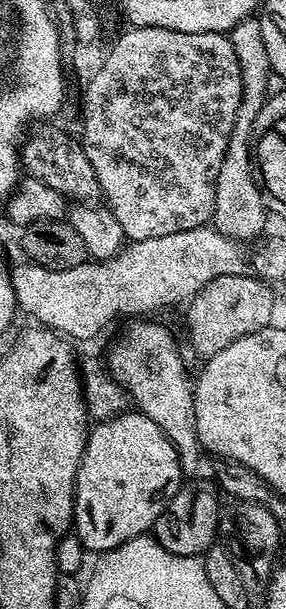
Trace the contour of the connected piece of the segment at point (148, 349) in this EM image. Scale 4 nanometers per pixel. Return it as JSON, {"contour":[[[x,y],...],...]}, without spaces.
{"contour":[[[147,321],[132,322],[135,324],[108,349],[105,366],[137,410],[169,437],[173,449],[177,449],[184,476],[191,481],[198,480],[202,476],[199,474],[203,471],[205,452],[197,437],[192,372],[191,375],[187,372],[174,337],[159,323],[143,322]]]}

